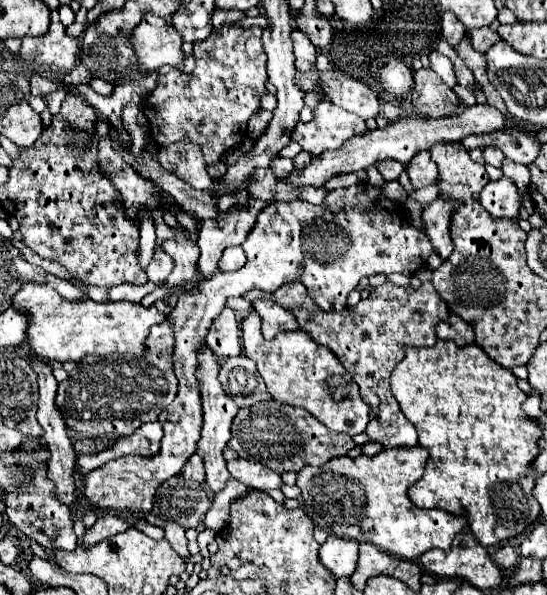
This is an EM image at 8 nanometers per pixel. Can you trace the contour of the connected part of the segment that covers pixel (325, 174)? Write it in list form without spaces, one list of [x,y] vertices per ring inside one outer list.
[[[475,105],[465,109],[459,115],[447,117],[447,119],[421,119],[421,117],[403,117],[395,123],[389,123],[385,129],[375,129],[367,131],[367,135],[357,135],[355,139],[349,139],[343,143],[343,147],[335,151],[323,151],[315,159],[311,159],[301,171],[293,169],[289,177],[281,179],[285,183],[291,183],[295,187],[323,187],[331,177],[341,175],[341,173],[351,173],[351,171],[361,171],[371,167],[379,159],[397,159],[401,163],[409,163],[409,159],[421,151],[421,149],[431,149],[437,143],[445,141],[461,141],[467,135],[483,135],[483,133],[493,133],[499,129],[509,127],[509,119],[499,113],[491,105]]]

